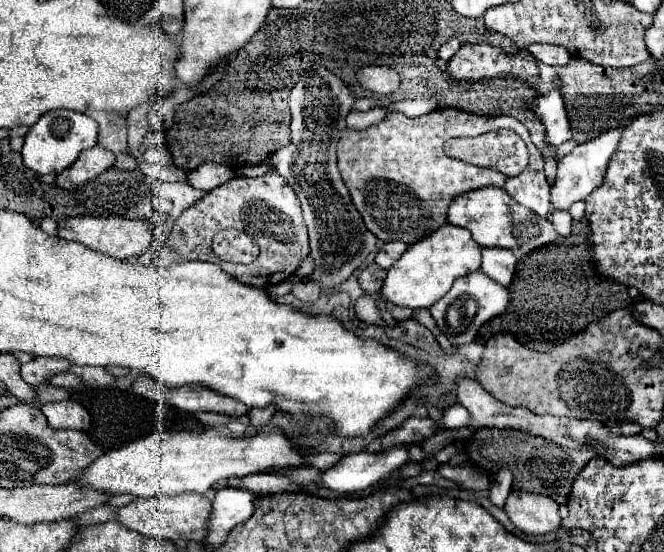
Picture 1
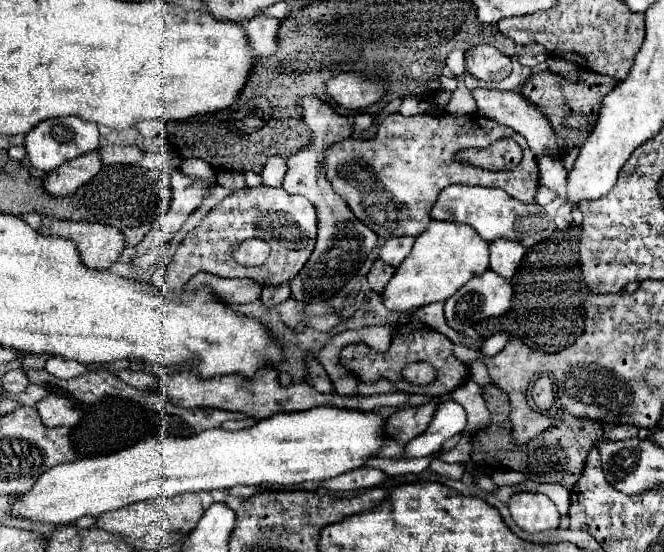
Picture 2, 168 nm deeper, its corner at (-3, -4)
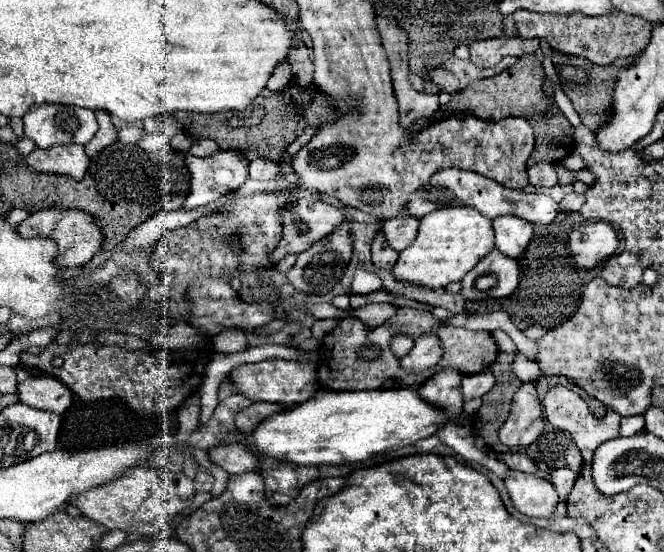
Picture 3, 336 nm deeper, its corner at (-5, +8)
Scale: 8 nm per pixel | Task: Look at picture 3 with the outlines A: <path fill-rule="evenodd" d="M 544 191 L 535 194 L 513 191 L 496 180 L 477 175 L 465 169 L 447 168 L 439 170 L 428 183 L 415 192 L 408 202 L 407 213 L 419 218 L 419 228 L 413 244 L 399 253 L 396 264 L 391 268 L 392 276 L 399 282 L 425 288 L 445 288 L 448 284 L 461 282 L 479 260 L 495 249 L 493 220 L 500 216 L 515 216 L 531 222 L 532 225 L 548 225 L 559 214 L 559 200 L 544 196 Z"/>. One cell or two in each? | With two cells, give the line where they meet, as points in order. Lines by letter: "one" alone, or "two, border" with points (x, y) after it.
A: two, border (419, 218), (440, 206), (466, 205), (474, 207), (492, 221)

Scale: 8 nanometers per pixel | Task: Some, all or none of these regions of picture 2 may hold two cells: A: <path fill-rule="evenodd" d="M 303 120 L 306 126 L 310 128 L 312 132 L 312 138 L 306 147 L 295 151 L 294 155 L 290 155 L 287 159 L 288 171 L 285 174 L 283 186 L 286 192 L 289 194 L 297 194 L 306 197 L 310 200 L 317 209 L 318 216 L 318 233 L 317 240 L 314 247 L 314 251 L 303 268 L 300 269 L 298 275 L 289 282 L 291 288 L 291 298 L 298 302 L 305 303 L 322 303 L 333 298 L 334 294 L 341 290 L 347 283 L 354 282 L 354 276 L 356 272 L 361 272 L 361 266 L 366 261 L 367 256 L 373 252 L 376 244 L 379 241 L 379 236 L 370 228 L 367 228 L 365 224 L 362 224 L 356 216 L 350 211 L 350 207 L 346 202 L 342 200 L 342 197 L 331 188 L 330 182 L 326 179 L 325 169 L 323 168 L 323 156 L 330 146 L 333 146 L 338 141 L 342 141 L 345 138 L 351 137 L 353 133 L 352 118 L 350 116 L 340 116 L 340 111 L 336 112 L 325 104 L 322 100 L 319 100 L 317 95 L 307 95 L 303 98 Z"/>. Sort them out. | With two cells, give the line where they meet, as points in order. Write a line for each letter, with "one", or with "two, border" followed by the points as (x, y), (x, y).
A: one

